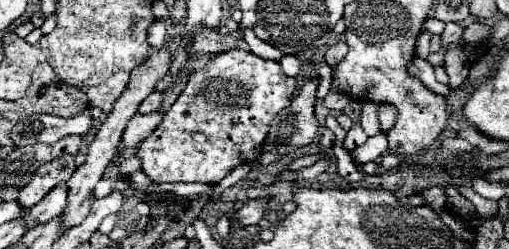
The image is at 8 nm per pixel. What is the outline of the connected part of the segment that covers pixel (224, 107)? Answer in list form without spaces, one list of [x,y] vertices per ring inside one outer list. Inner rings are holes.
[[[234,49],[212,57],[204,69],[194,71],[176,99],[176,103],[166,111],[160,125],[148,135],[136,153],[142,159],[142,171],[154,183],[176,183],[176,181],[198,181],[216,185],[234,167],[256,159],[260,145],[268,133],[272,119],[292,103],[298,83],[294,77],[286,77],[278,61],[266,61],[254,53]]]

